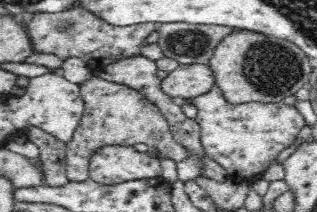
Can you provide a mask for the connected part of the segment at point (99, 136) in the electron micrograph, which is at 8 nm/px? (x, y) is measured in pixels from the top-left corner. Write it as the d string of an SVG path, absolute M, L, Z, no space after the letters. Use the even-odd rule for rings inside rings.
M90 75L80 85L80 94L84 101L83 112L79 127L66 144L65 163L66 176L69 181L81 183L90 178L88 174L88 157L94 149L107 144L134 145L145 143L159 150L161 156L177 161L185 161L191 152L189 148L177 142L170 130L168 121L163 117L159 108L142 93L131 87L107 81Z

